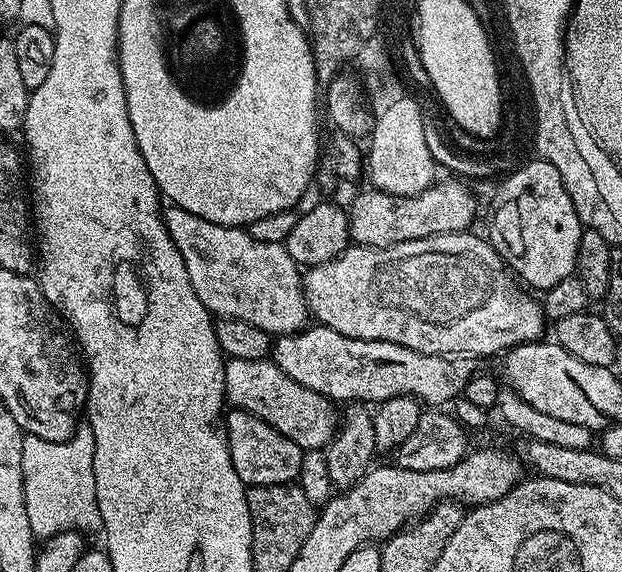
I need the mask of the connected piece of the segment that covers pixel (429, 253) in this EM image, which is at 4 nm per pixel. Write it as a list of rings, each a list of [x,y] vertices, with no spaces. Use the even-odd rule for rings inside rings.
[[[465,231],[430,235],[385,249],[349,244],[333,261],[311,266],[303,274],[308,312],[319,324],[350,335],[350,339],[398,343],[419,353],[471,355],[481,359],[528,341],[541,340],[546,324],[541,302],[531,301],[527,292],[520,293],[513,274],[497,255],[491,241],[474,234]]]

